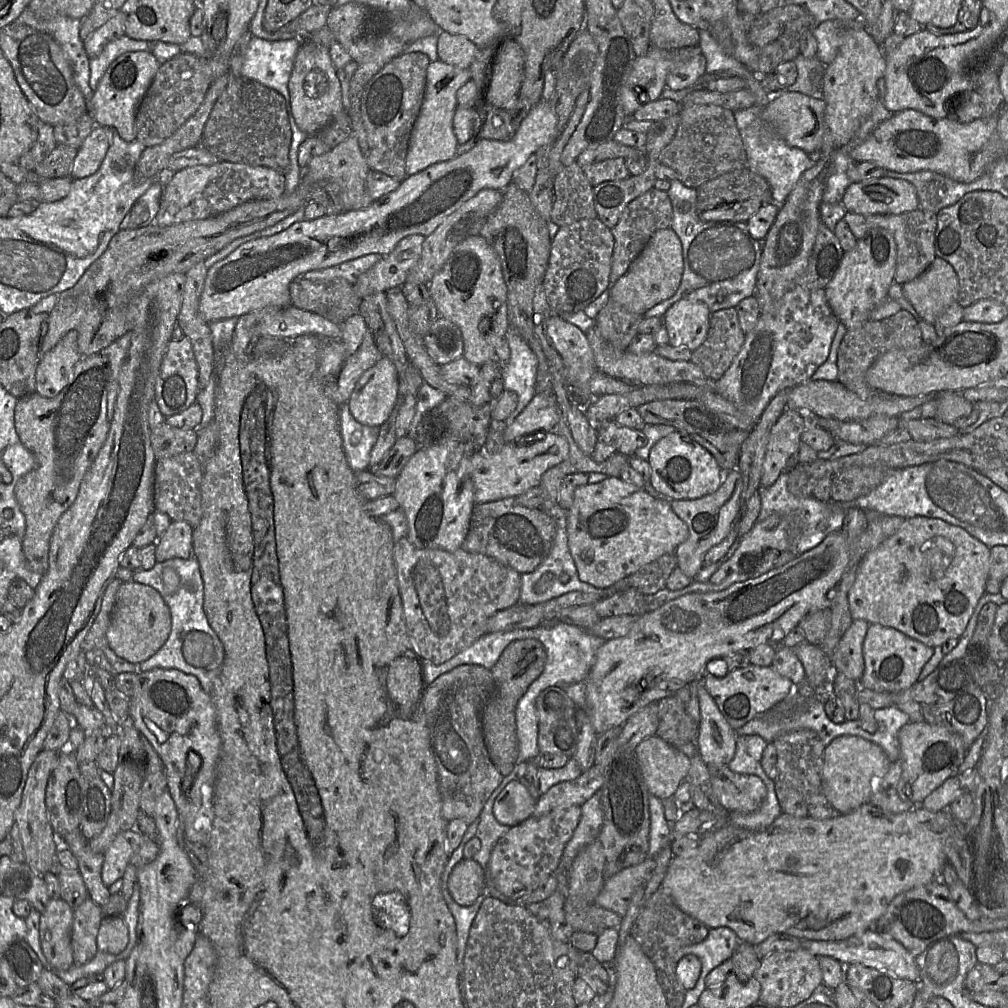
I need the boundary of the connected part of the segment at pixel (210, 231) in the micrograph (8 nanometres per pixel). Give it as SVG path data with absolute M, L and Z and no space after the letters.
M350 135L334 148L312 158L293 192L275 199L248 201L206 219L171 226L151 224L120 230L79 281L59 295L55 307L49 313L48 329L40 346L41 356L53 349L70 330L78 332L78 349L83 357L98 353L130 332L129 304L150 283L169 274L185 274L192 266L220 251L233 240L275 225L304 208L309 201L325 205L326 214L330 213L330 198L321 189L328 183L338 185L340 205L344 211L368 207L373 203L366 186L370 171L356 137Z

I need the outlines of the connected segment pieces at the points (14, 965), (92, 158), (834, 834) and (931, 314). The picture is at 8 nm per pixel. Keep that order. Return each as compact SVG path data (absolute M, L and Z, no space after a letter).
M24 939L12 941L3 953L17 988L37 983L44 969L36 953Z
M101 125L94 126L92 132L79 148L71 173L72 179L88 177L99 170L114 133L116 132L110 128Z
M870 803L862 804L850 813L840 814L829 819L814 819L810 816L798 818L782 812L769 826L760 830L744 829L728 823L701 838L698 847L688 855L674 856L660 887L684 913L699 920L710 929L729 927L736 932L742 942L754 946L777 933L808 940L844 940L870 928L873 929L874 923L883 915L895 896L913 887L927 884L939 876L947 861L943 852L944 842L954 823L955 819L949 809L931 812L920 807L902 813L887 814Z
M936 256L922 275L902 284L902 290L921 318L934 325L939 316L957 302L959 279L952 265Z

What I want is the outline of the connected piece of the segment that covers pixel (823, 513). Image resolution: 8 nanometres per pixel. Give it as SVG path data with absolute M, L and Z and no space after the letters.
M786 469L775 483L769 487L759 487L761 510L756 522L761 522L771 515L793 517L798 523L798 533L793 539L793 552L802 554L819 545L827 535L842 530L848 509L855 503L836 502L832 498L821 501L814 496L800 498L793 495L787 487L789 469Z

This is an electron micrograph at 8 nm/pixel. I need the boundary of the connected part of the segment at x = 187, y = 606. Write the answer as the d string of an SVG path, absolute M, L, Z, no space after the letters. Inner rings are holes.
M193 554L187 559L173 558L157 562L152 569L137 570L133 577L135 582L152 586L161 593L170 609L172 621L168 639L154 655L139 664L140 671L157 668L180 670L197 677L201 687L212 696L215 681L224 664L225 650L204 610L204 582L197 557ZM167 567L175 569L180 576L179 588L174 593L169 593L163 582L162 572Z

